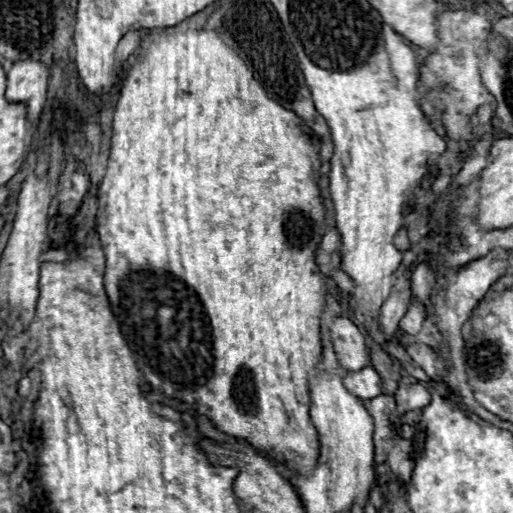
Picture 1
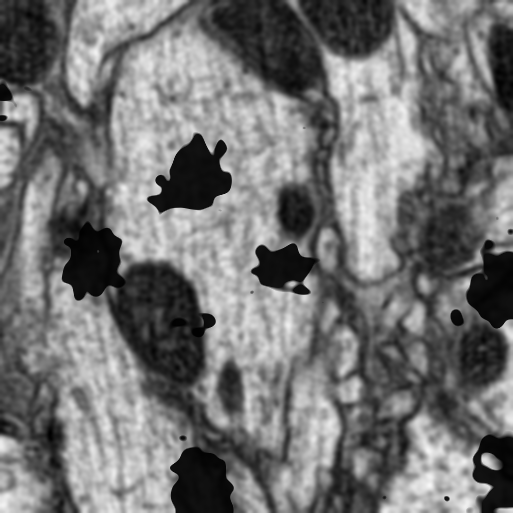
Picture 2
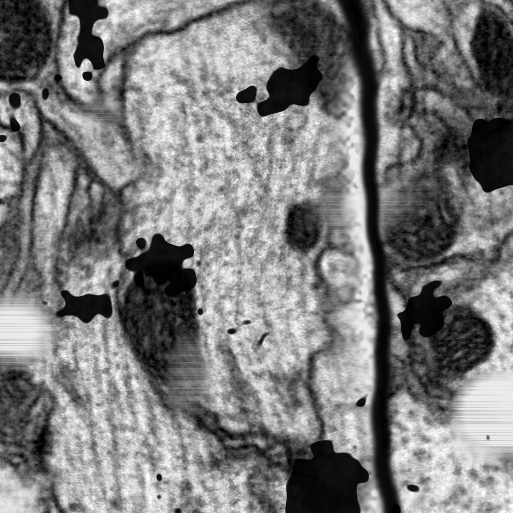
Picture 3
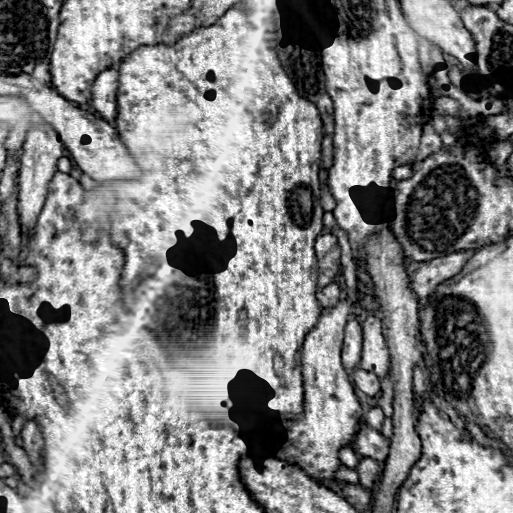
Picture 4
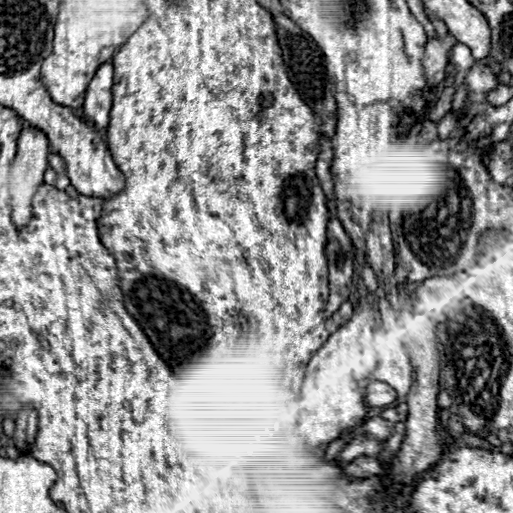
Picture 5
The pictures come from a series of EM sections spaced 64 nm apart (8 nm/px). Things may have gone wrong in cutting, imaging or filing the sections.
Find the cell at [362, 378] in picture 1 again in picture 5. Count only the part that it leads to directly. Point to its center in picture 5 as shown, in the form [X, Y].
[382, 395]

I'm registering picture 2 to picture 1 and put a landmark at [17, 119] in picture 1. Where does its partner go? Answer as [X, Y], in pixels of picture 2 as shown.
[12, 137]

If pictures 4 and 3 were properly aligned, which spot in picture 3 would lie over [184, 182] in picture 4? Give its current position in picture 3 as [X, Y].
[195, 178]

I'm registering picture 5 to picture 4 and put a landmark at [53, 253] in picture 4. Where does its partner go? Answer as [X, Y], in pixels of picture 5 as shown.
[47, 254]

